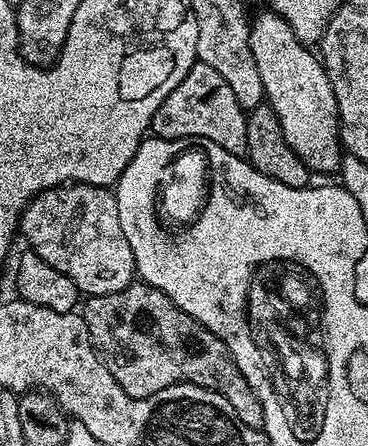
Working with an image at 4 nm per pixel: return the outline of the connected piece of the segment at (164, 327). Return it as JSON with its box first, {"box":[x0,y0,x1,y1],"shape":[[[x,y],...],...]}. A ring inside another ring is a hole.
{"box":[81,283,265,429],"shape":[[[132,283],[125,287],[123,291],[116,291],[113,294],[88,296],[81,305],[82,316],[87,319],[91,343],[95,347],[95,352],[103,358],[103,364],[121,383],[121,387],[131,397],[148,397],[157,391],[165,391],[165,387],[174,385],[196,385],[205,387],[233,403],[233,411],[237,411],[237,419],[245,423],[245,427],[262,429],[265,423],[265,411],[245,375],[237,367],[237,363],[231,357],[230,351],[225,347],[213,331],[209,331],[197,319],[185,315],[181,307],[169,299],[161,291],[154,289],[152,285],[146,283]]]}

